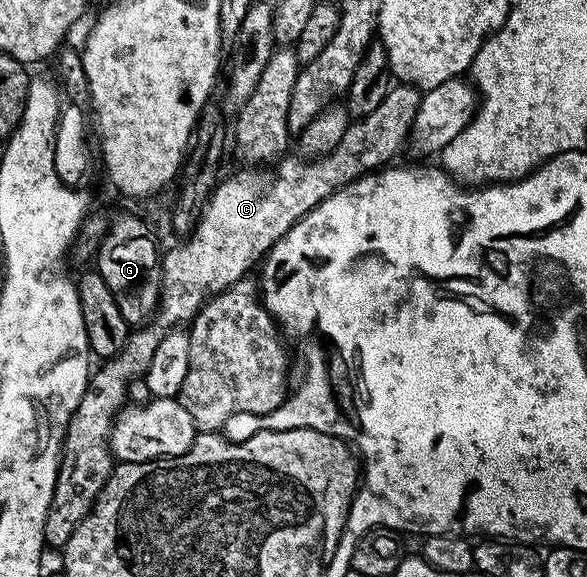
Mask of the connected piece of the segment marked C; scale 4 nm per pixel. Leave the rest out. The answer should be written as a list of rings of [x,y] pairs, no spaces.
[[[402,83],[392,84],[388,93],[381,100],[381,103],[378,104],[376,108],[369,115],[366,115],[365,118],[359,120],[352,120],[348,124],[347,130],[345,131],[345,136],[341,139],[341,143],[337,147],[333,147],[333,151],[329,151],[323,157],[313,157],[310,159],[304,159],[302,156],[294,155],[295,157],[284,156],[282,160],[274,166],[275,173],[271,174],[257,174],[257,171],[247,171],[251,173],[235,173],[232,175],[228,181],[220,180],[218,184],[214,186],[211,190],[211,196],[207,198],[207,203],[203,207],[202,213],[199,214],[199,222],[195,224],[195,228],[191,230],[190,233],[186,234],[182,238],[183,241],[180,245],[175,245],[171,250],[164,252],[161,257],[161,268],[163,271],[163,278],[161,279],[161,287],[159,288],[159,305],[155,309],[155,314],[151,316],[151,320],[147,322],[146,325],[140,325],[138,327],[132,328],[127,335],[127,342],[123,348],[122,353],[118,353],[117,356],[104,360],[103,365],[99,370],[96,368],[94,372],[90,374],[87,390],[85,395],[81,395],[81,403],[77,403],[77,407],[73,411],[73,419],[69,419],[69,427],[65,431],[65,439],[63,440],[63,454],[59,460],[59,470],[57,471],[57,483],[53,487],[53,499],[49,503],[49,511],[47,512],[47,518],[45,519],[45,527],[43,528],[43,540],[48,546],[51,545],[55,548],[55,551],[62,550],[63,546],[66,545],[67,540],[71,538],[71,532],[73,532],[77,526],[81,523],[81,519],[85,519],[85,515],[89,515],[92,504],[96,501],[97,498],[101,495],[101,491],[105,487],[105,483],[109,479],[111,470],[113,468],[113,458],[111,455],[111,450],[109,448],[111,443],[111,426],[114,422],[115,417],[119,414],[120,409],[124,408],[127,398],[127,387],[130,382],[138,382],[140,378],[144,376],[147,372],[147,368],[151,366],[151,360],[153,355],[157,355],[157,347],[161,347],[161,343],[165,339],[165,335],[171,329],[178,329],[180,327],[186,326],[188,323],[194,321],[196,315],[198,315],[199,310],[207,304],[209,300],[209,294],[222,293],[224,289],[227,289],[230,285],[235,285],[238,281],[244,280],[248,276],[247,273],[251,268],[256,268],[257,263],[262,262],[263,258],[266,257],[267,252],[274,245],[277,244],[282,237],[289,232],[309,211],[313,211],[313,207],[317,207],[325,199],[329,199],[329,195],[333,195],[341,187],[345,187],[349,183],[353,183],[359,177],[364,177],[366,173],[372,171],[379,171],[384,168],[388,163],[394,162],[391,161],[399,152],[403,149],[403,144],[408,144],[411,128],[415,122],[415,116],[419,110],[419,98],[421,96],[420,90],[416,89],[414,85],[404,85]]]

